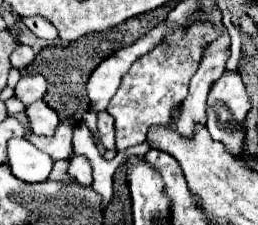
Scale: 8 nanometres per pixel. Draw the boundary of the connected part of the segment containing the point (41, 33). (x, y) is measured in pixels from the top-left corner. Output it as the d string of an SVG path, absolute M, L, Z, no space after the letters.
M27 17L27 19L23 19L23 23L37 35L37 37L41 37L41 39L55 39L57 37L57 29L49 23L49 21L45 21L43 17Z

